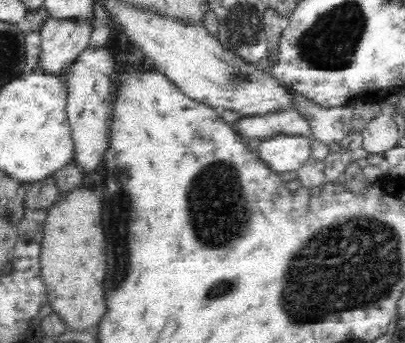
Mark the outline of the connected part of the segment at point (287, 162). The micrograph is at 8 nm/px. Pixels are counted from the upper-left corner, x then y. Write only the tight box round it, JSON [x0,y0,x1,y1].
[256,135,311,175]

